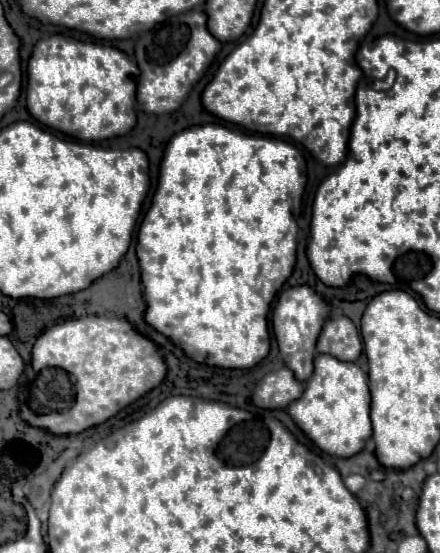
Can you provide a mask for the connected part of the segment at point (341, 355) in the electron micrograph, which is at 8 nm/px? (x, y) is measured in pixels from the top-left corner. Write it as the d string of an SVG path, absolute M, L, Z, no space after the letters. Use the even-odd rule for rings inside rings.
M348 317L328 319L316 343L318 353L328 353L338 361L356 361L362 353L358 329Z

